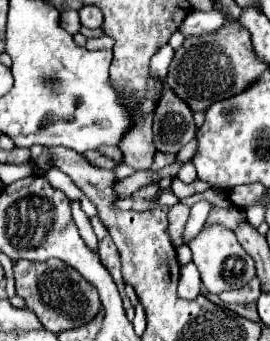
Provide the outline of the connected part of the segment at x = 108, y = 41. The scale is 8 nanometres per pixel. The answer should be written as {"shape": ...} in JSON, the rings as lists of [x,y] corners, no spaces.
{"shape":[[[100,36],[100,38],[90,38],[88,42],[86,42],[86,48],[90,48],[90,50],[108,50],[108,48],[112,48],[114,44],[112,44],[112,38],[110,36]]]}

